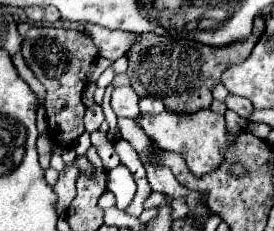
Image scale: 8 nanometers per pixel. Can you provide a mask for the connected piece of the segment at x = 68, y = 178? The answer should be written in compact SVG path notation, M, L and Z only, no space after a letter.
M67 165L63 173L59 173L59 181L57 185L53 187L55 195L57 195L57 201L55 201L55 209L57 209L57 215L63 215L67 211L67 207L71 205L71 201L75 199L75 179L79 175L79 169L73 165Z

